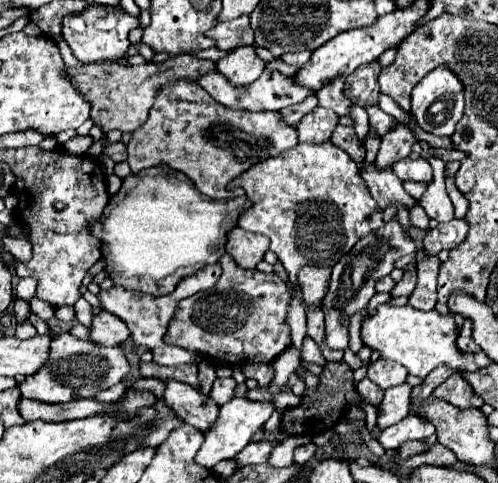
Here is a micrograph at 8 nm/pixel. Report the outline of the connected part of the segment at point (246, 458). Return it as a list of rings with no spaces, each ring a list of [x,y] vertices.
[[[280,439],[280,441],[258,441],[258,443],[250,443],[250,445],[246,445],[236,457],[234,457],[234,461],[240,465],[240,467],[244,467],[244,465],[256,465],[256,463],[266,463],[268,461],[268,457],[270,457],[270,453],[272,453],[272,449],[276,447],[276,445],[280,445],[284,439]]]

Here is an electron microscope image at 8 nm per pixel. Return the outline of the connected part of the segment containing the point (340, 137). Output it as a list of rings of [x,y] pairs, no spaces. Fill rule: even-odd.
[[[338,125],[332,133],[332,139],[330,139],[334,145],[338,145],[340,149],[344,149],[356,163],[362,163],[364,161],[364,145],[358,141],[356,133],[352,127],[344,127],[344,125]]]

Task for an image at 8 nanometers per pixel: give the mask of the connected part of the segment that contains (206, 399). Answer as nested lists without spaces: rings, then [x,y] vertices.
[[[166,381],[164,399],[184,423],[198,427],[200,431],[208,431],[218,421],[220,407],[210,399],[210,395],[202,395],[186,383]]]

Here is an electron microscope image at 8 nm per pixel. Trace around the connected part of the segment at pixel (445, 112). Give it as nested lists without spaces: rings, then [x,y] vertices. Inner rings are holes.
[[[436,67],[434,71],[430,71],[412,91],[412,109],[410,109],[416,119],[418,125],[434,135],[446,135],[450,137],[456,129],[456,123],[462,119],[462,111],[464,111],[464,87],[462,81],[454,75],[454,71],[450,71],[450,67]]]

